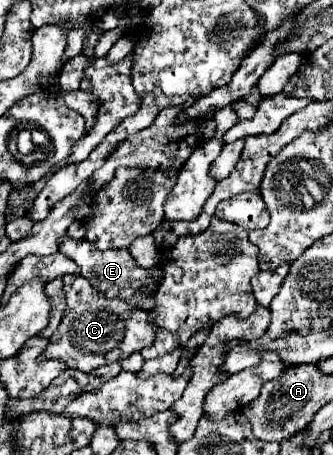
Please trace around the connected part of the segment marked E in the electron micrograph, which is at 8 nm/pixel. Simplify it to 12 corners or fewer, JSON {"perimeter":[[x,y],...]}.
{"perimeter":[[63,237],[59,251],[105,297],[131,309],[145,299],[147,269],[127,249],[99,251]]}

